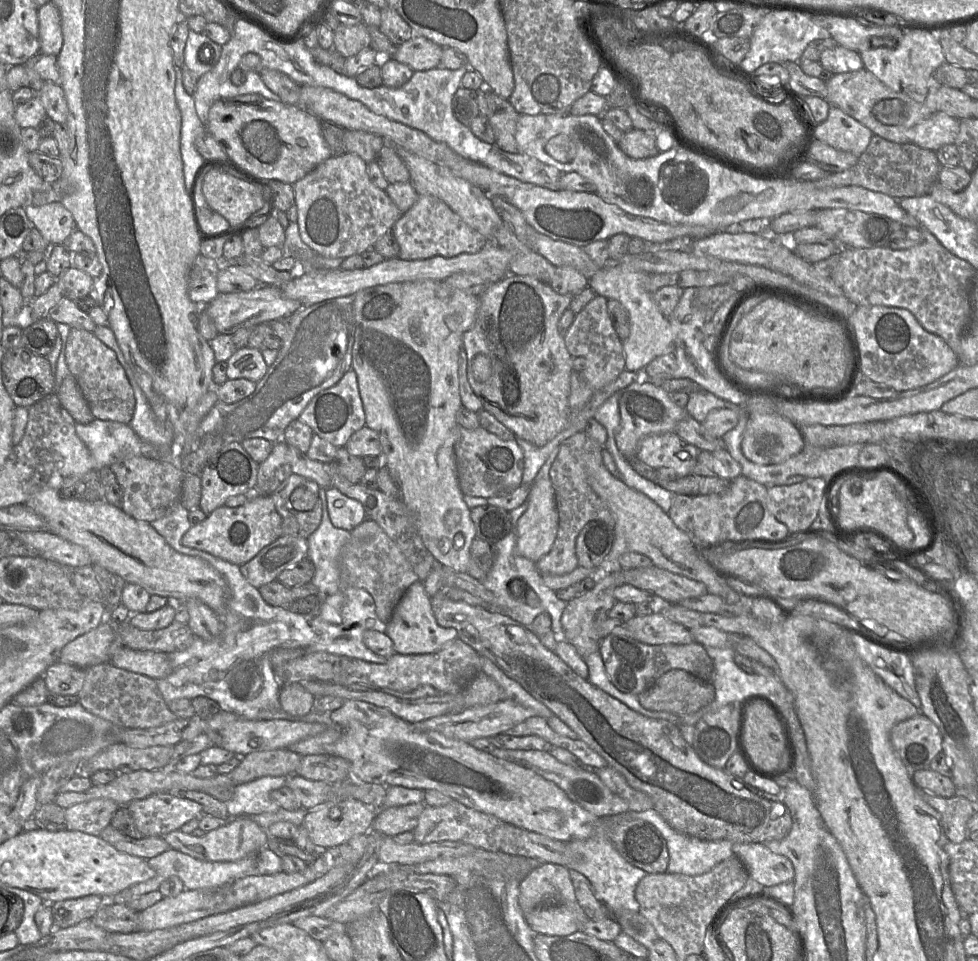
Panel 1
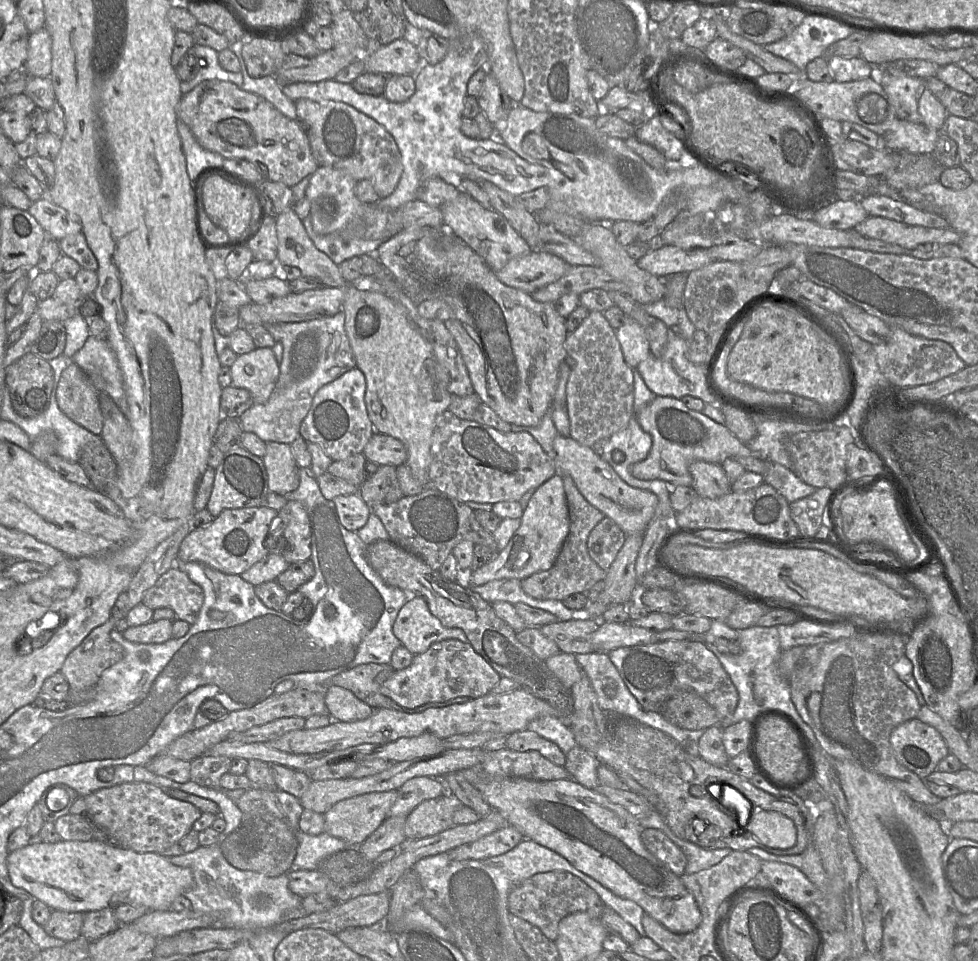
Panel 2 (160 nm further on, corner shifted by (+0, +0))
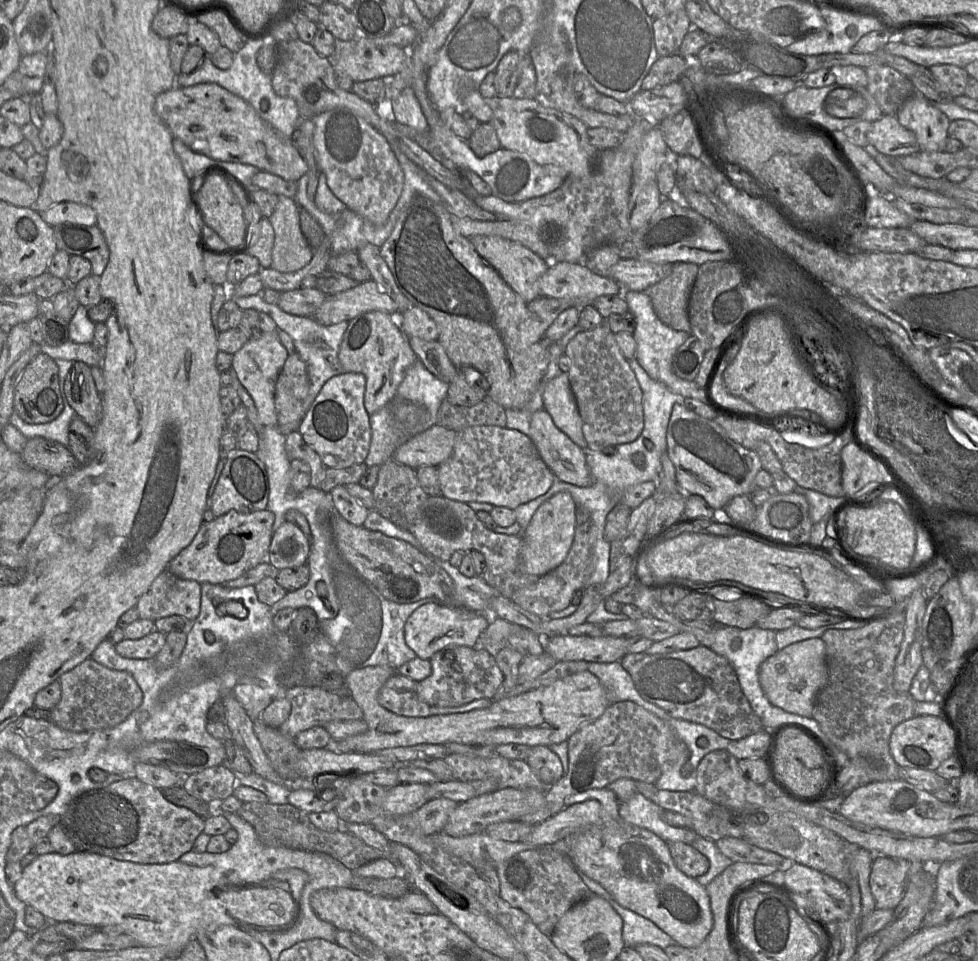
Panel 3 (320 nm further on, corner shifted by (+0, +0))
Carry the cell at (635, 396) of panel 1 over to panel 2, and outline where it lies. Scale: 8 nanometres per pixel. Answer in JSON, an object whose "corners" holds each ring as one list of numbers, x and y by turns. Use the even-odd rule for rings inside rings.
{"corners":[[656,396,635,418,641,428,652,437,648,456,631,465,630,472,640,479,660,479,674,486,692,487,693,478,689,466,695,461,720,464,730,457,752,456,746,443,741,442,723,424,719,424,701,412,689,409,677,398]]}

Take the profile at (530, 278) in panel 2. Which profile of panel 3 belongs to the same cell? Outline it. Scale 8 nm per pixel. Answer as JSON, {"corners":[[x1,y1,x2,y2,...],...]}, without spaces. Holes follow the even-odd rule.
{"corners":[[550,262,547,271,540,278,539,291,541,296,568,299,572,301,573,306,581,307,584,304,591,304,600,296,618,295,624,290,612,278,591,271,583,263]]}

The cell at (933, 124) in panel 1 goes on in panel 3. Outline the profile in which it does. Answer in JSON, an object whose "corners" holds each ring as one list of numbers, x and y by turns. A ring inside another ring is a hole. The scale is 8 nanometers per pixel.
{"corners":[[883,115,873,122,867,139,877,151,892,157,921,151,916,135,902,126,895,115]]}

